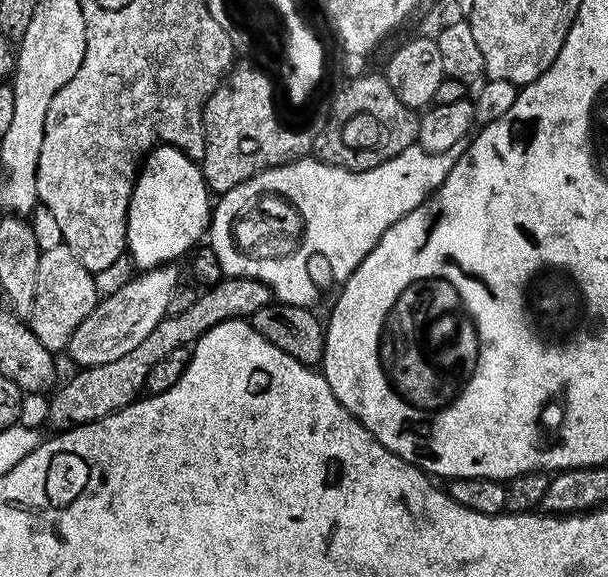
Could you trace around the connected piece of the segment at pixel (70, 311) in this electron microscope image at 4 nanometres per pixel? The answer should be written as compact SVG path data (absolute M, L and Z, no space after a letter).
M66 245L42 252L37 278L37 295L29 318L33 333L45 349L66 352L73 333L89 318L101 302L96 276L91 274Z

